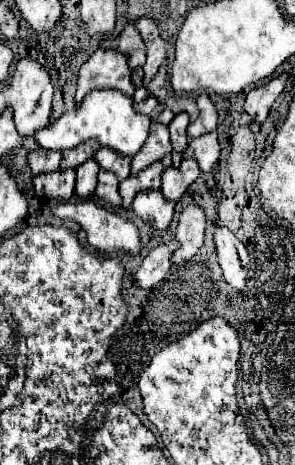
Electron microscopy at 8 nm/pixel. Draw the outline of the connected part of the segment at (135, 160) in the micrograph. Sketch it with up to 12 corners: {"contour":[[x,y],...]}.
{"contour":[[152,121],[144,147],[132,157],[132,175],[170,153],[168,127]]}

